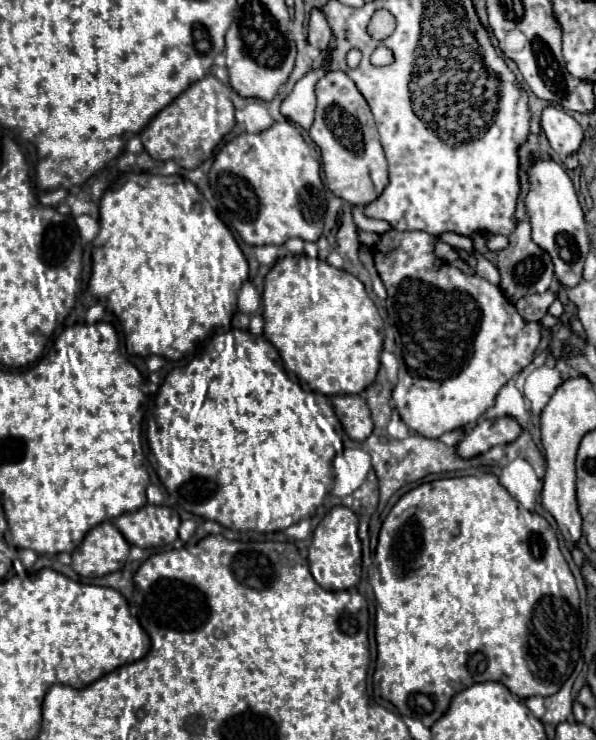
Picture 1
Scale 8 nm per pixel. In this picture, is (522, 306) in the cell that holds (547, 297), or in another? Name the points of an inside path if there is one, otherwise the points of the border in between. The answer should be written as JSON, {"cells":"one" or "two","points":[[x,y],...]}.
{"cells":"one","points":[[534,303]]}

